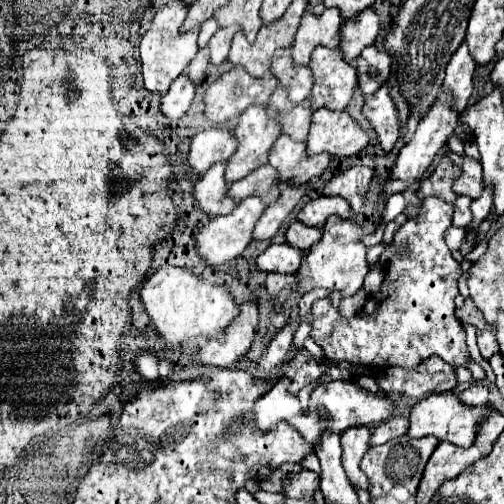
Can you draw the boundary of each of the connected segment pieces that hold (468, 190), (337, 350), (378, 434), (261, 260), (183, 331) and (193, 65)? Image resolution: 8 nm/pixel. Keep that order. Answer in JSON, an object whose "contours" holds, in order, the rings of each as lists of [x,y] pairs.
{"contours":[[[[450,154],[450,160],[458,166],[462,166],[462,176],[454,182],[452,190],[454,194],[466,194],[470,198],[478,198],[482,194],[482,166],[478,160],[468,156],[456,156]]],[[[426,198],[422,202],[420,214],[414,220],[408,220],[394,238],[396,246],[410,248],[408,258],[394,258],[386,268],[386,278],[382,282],[382,288],[378,294],[370,296],[364,304],[364,308],[354,314],[352,318],[342,318],[336,308],[332,308],[328,298],[322,298],[312,308],[312,338],[330,360],[348,360],[352,364],[362,364],[370,368],[390,368],[390,366],[418,366],[424,358],[430,354],[438,354],[444,362],[452,364],[454,368],[462,366],[468,368],[472,362],[472,356],[466,346],[466,332],[460,322],[456,322],[454,316],[454,298],[458,296],[458,278],[462,274],[460,264],[452,258],[446,242],[444,242],[444,230],[452,224],[452,212],[454,206],[446,204],[440,198]]],[[[394,416],[386,422],[380,422],[374,430],[372,430],[372,436],[368,440],[370,446],[378,446],[378,444],[386,444],[394,438],[400,438],[402,434],[406,434],[408,430],[408,418],[404,416]]],[[[272,244],[256,258],[256,264],[262,272],[278,272],[278,274],[296,274],[300,262],[302,250],[292,248],[288,244]]],[[[162,266],[142,288],[140,302],[150,316],[156,332],[170,344],[182,344],[192,338],[220,338],[228,324],[238,316],[238,306],[222,286],[204,282],[200,276],[174,266]]],[[[206,46],[204,50],[198,50],[198,54],[194,56],[194,60],[186,66],[184,74],[188,76],[188,80],[190,80],[192,84],[200,84],[200,82],[204,80],[204,76],[206,76],[208,64],[210,64],[210,50],[208,50],[208,46]]]]}

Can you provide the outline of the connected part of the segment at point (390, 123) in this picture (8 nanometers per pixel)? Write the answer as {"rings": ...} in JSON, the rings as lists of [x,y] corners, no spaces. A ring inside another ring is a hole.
{"rings":[[[382,86],[376,94],[372,94],[372,98],[366,100],[362,114],[372,124],[372,128],[376,130],[380,148],[388,154],[394,148],[396,140],[400,138],[400,132],[398,132],[396,106],[394,106],[392,98],[388,96],[386,86]]]}

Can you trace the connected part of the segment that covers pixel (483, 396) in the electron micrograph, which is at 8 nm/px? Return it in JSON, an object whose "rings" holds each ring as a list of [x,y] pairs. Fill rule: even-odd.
{"rings":[[[480,382],[472,384],[468,390],[464,388],[460,394],[458,394],[460,402],[466,404],[466,406],[482,406],[488,402],[488,388],[486,386],[480,386]]]}

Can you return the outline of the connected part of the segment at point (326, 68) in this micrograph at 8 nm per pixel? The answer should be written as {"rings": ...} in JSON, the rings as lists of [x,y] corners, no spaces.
{"rings":[[[324,46],[314,48],[308,66],[314,76],[314,86],[310,92],[312,110],[344,110],[352,98],[354,88],[358,86],[356,68],[340,58],[338,48],[332,50]]]}

